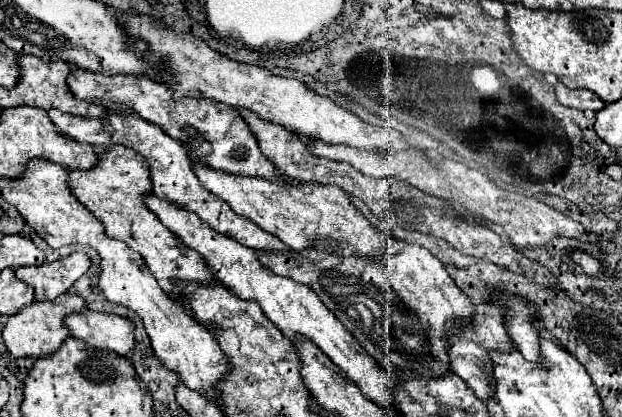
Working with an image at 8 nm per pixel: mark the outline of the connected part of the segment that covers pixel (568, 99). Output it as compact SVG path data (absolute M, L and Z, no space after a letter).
M563 82L555 84L555 94L563 106L571 106L571 108L577 108L583 112L599 112L605 106L603 100L595 92L583 90L583 88L573 90L573 88L563 86Z

